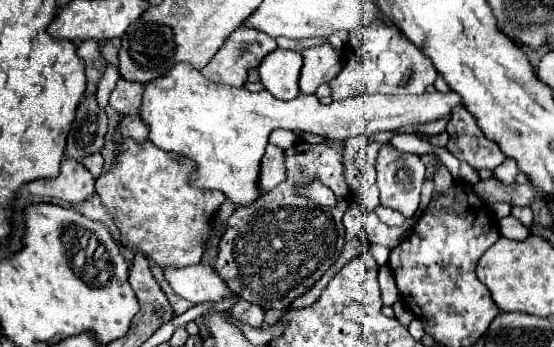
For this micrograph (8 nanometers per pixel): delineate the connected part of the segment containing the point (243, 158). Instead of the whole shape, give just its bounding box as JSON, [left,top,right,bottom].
[140,63,460,205]

